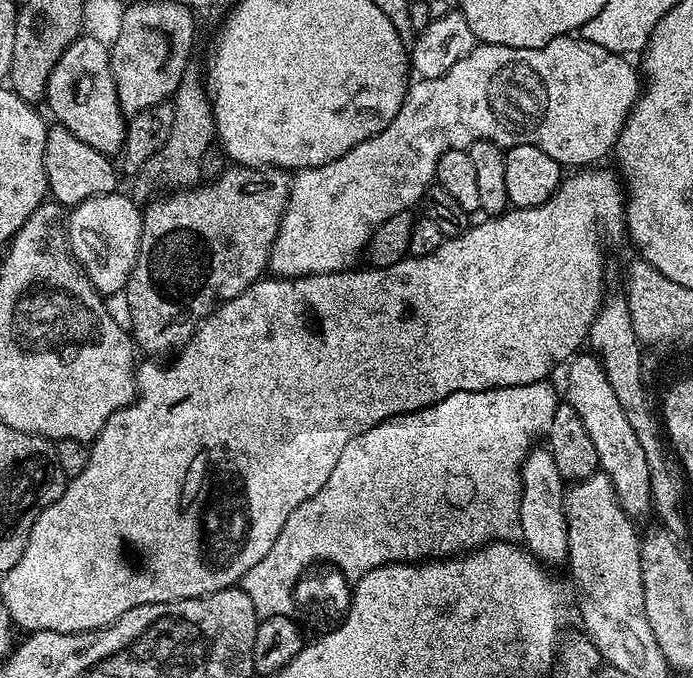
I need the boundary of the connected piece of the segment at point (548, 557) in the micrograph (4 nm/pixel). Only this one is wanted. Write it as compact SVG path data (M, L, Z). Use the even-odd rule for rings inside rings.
M536 446L520 470L520 534L523 547L545 565L563 565L568 559L568 527L564 513L566 481L547 447Z

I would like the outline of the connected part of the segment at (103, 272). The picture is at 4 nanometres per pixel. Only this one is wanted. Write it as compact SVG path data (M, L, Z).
M117 190L94 198L86 198L86 202L75 205L66 216L68 249L72 251L72 257L76 259L80 269L87 274L88 281L96 287L96 291L103 297L115 292L123 292L128 287L128 279L136 265L138 250L142 242L144 214L141 205L136 205L130 197L123 196L122 192Z

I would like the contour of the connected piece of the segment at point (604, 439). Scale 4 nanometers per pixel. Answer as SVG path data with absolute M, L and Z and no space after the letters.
M577 355L567 365L569 368L566 403L574 406L582 422L586 422L586 430L594 441L594 450L598 450L599 471L605 472L610 482L614 482L614 490L618 494L622 510L626 510L633 518L639 518L653 511L650 466L646 464L646 453L638 443L638 437L634 435L634 430L626 419L626 413L622 410L613 387L606 379L606 370L600 364L599 356L584 355Z

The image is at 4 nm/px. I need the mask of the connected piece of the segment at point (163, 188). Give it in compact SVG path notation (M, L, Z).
M189 70L184 74L184 81L178 85L174 93L173 103L173 126L170 127L169 137L166 142L150 159L145 162L142 169L142 176L148 179L152 188L157 188L157 193L164 194L169 190L191 188L201 183L200 171L202 170L202 156L208 147L214 144L217 139L216 119L212 117L212 101L210 92L203 83L196 81L195 71Z

